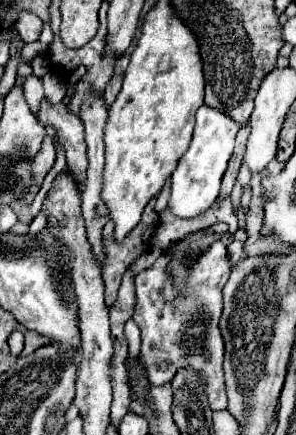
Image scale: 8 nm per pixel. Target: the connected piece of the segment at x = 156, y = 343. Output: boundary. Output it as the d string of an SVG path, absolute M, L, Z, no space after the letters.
M215 241L209 249L195 259L189 277L183 287L175 285L173 275L167 273L167 265L173 255L163 253L145 271L135 277L137 305L133 321L141 329L141 361L151 385L169 383L181 367L191 367L205 383L209 407L213 411L227 409L227 391L223 377L223 337L219 333L219 317L223 309L223 287L229 279L231 265L227 259L227 247L223 241Z

